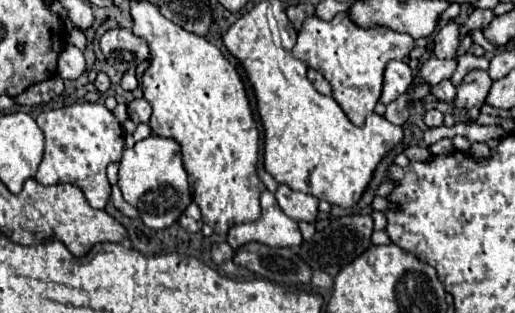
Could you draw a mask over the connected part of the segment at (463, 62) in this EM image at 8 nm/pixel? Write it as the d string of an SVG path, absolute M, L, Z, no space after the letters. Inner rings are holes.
M466 52L464 56L460 56L458 68L456 68L456 72L452 74L450 82L452 82L454 86L458 86L458 84L462 82L462 78L464 78L468 72L472 72L472 70L488 70L488 58L486 58L486 56L478 58L478 56Z

